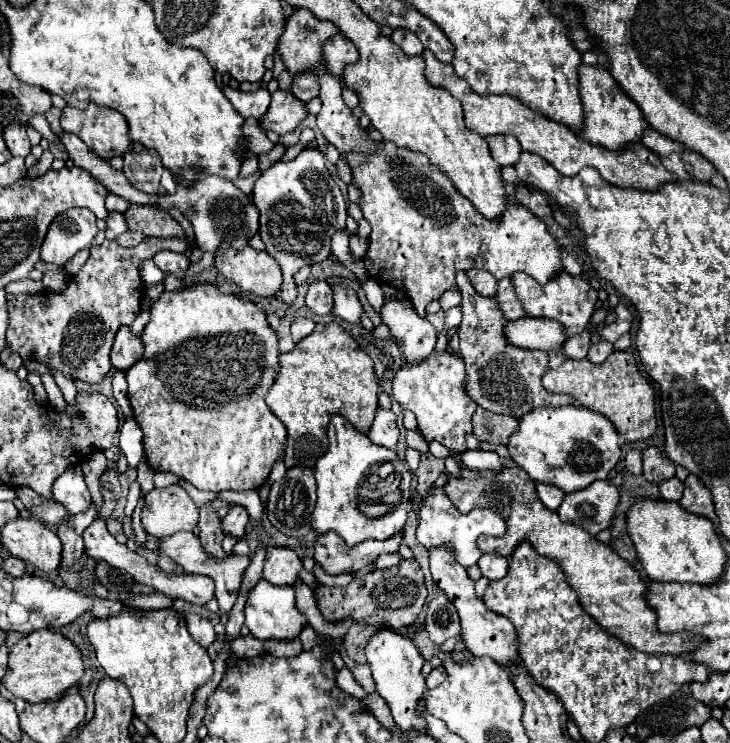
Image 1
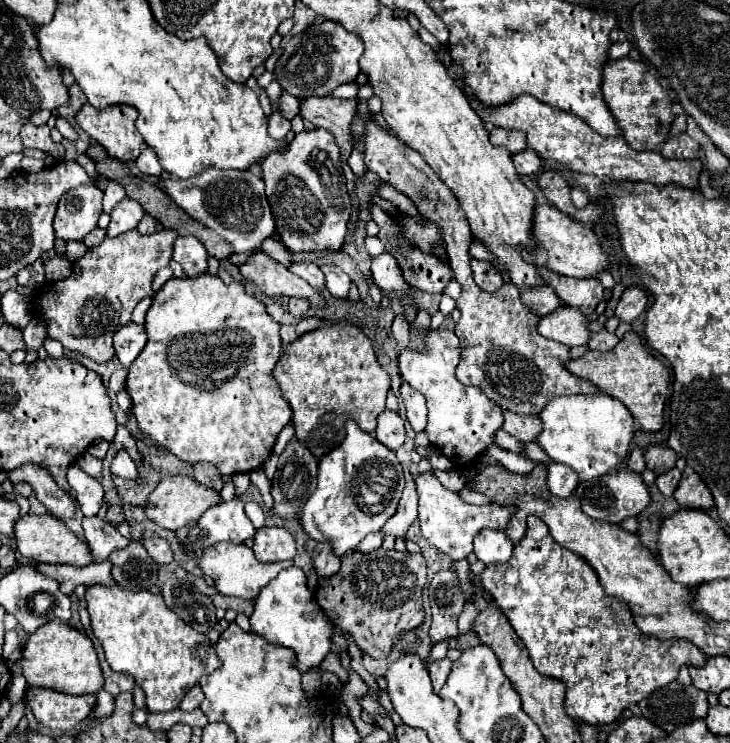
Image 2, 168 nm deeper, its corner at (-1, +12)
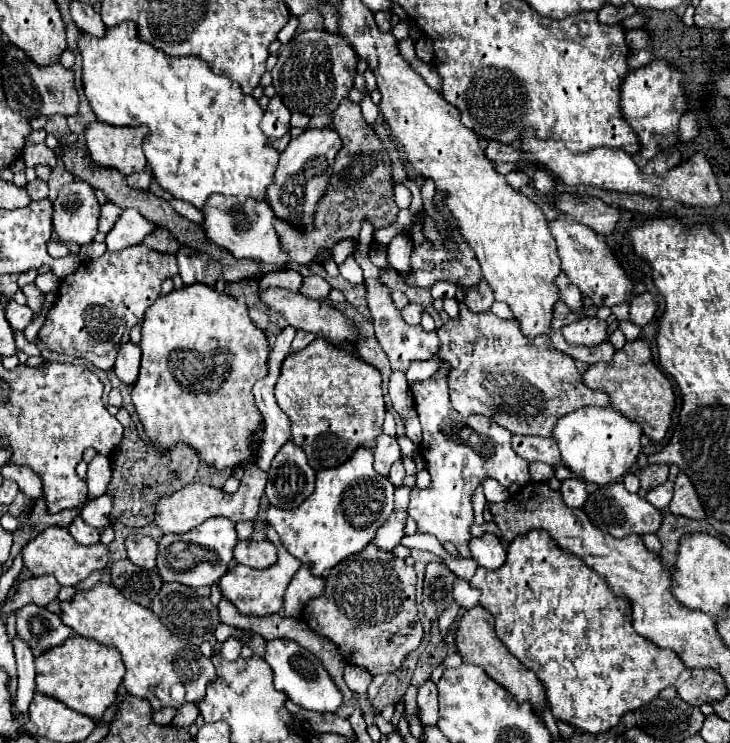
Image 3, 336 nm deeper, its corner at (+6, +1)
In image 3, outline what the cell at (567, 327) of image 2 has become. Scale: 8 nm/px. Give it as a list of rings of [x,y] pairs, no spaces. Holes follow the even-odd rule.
[[[586,317],[582,321],[570,323],[562,329],[564,337],[572,345],[598,345],[608,341],[608,323],[596,317]]]

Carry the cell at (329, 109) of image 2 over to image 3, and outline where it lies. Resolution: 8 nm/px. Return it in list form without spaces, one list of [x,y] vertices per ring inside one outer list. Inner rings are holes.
[[[346,97],[336,109],[330,127],[334,127],[340,133],[344,145],[336,155],[332,179],[328,183],[324,199],[320,199],[320,207],[316,209],[314,231],[310,235],[304,235],[300,227],[288,227],[284,219],[276,219],[274,223],[280,243],[284,251],[290,255],[290,261],[302,265],[310,265],[316,257],[316,251],[320,251],[320,247],[332,249],[332,245],[336,245],[342,239],[358,241],[362,221],[370,221],[374,231],[378,231],[382,227],[392,225],[400,211],[398,205],[394,203],[394,193],[392,193],[392,183],[394,183],[392,161],[382,141],[378,139],[376,131],[364,121],[360,105],[352,103]]]

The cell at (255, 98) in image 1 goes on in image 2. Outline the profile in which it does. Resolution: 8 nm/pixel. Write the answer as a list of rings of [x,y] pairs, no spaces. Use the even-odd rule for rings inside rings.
[[[283,92],[283,98],[279,98],[279,112],[283,112],[283,116],[287,116],[291,120],[297,114],[297,110],[299,110],[297,98],[291,96],[289,92]]]

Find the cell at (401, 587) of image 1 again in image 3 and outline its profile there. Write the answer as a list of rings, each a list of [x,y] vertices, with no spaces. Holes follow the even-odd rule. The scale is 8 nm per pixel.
[[[370,543],[360,555],[344,559],[326,575],[322,595],[308,601],[302,619],[310,629],[330,639],[350,665],[358,665],[370,675],[392,673],[424,637],[414,585],[414,567]]]

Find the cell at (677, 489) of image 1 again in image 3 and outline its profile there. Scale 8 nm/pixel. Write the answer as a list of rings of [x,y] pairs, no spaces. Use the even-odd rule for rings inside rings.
[[[666,481],[666,483],[662,483],[660,487],[654,487],[652,491],[648,491],[646,501],[652,503],[656,509],[666,511],[668,505],[670,505],[672,495],[674,495],[674,483],[672,483],[672,481]]]

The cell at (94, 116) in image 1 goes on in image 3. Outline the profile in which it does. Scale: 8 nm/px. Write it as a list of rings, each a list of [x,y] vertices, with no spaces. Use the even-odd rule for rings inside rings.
[[[96,121],[84,135],[94,163],[112,167],[122,175],[146,169],[142,139],[148,135],[148,127],[114,127]]]

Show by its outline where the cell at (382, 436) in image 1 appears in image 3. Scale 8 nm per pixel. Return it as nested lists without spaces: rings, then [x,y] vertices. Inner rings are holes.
[[[380,435],[376,439],[376,447],[374,447],[374,469],[388,477],[388,471],[390,471],[390,465],[400,459],[400,447],[398,447],[398,441],[396,437],[390,437],[390,435]]]

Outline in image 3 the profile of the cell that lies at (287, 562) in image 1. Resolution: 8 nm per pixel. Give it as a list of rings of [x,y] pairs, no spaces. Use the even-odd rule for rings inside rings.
[[[238,541],[234,549],[234,559],[240,565],[248,565],[254,569],[266,569],[276,563],[276,547],[270,541]]]

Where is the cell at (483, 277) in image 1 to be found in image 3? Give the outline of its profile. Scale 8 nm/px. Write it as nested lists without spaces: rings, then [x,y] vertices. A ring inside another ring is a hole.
[[[486,281],[478,283],[476,287],[470,287],[466,289],[466,307],[476,311],[476,313],[484,313],[484,311],[490,311],[492,303],[494,303],[494,295],[492,295],[492,289],[488,287]]]

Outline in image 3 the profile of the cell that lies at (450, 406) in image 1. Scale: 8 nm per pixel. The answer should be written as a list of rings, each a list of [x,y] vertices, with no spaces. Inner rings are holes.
[[[442,369],[430,379],[412,385],[414,405],[424,431],[420,453],[426,461],[432,483],[428,489],[412,487],[408,513],[418,523],[420,531],[432,533],[440,543],[450,541],[460,545],[470,541],[470,525],[474,523],[472,495],[484,479],[496,479],[506,488],[511,485],[519,485],[521,488],[530,483],[532,477],[528,471],[528,461],[516,455],[512,449],[510,431],[504,431],[504,427],[492,423],[492,419],[486,419],[484,415],[460,417],[448,399],[444,373],[446,371]]]

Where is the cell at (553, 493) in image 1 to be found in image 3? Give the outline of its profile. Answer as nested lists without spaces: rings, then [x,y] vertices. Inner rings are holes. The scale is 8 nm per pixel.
[[[570,477],[566,481],[562,481],[562,489],[560,489],[564,503],[568,507],[582,507],[588,499],[588,491],[586,491],[586,483],[578,477]]]

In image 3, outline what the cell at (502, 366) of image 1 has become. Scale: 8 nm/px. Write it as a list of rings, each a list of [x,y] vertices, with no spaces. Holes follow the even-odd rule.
[[[460,303],[460,319],[446,321],[438,329],[438,337],[440,337],[438,361],[440,365],[442,363],[448,365],[450,403],[460,415],[486,415],[500,427],[508,429],[512,435],[550,437],[556,419],[560,419],[562,415],[568,415],[586,405],[596,407],[610,405],[610,397],[606,395],[606,391],[590,389],[584,385],[574,359],[558,351],[552,351],[548,347],[546,335],[536,337],[532,341],[524,337],[516,319],[500,319],[492,311],[472,313],[464,303]]]

